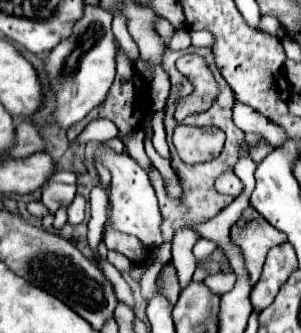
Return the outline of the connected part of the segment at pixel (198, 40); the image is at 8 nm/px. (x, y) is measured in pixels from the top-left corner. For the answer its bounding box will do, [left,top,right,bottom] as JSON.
[187,30,214,48]

